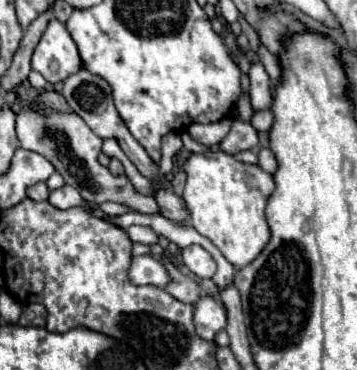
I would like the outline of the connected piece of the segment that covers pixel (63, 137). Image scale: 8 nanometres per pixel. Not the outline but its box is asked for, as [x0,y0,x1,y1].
[16,107,158,215]

